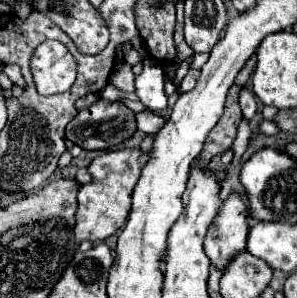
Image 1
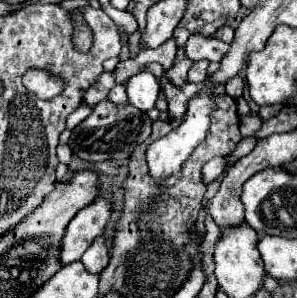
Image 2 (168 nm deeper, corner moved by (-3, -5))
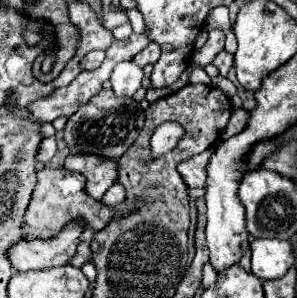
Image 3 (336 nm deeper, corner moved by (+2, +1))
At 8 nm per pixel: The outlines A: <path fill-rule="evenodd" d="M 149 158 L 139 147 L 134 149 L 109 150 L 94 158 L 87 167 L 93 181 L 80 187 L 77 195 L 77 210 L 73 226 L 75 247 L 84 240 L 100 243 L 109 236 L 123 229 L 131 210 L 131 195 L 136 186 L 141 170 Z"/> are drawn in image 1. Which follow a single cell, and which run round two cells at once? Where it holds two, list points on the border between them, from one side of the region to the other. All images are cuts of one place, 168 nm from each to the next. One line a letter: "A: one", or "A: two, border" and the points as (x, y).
A: one

